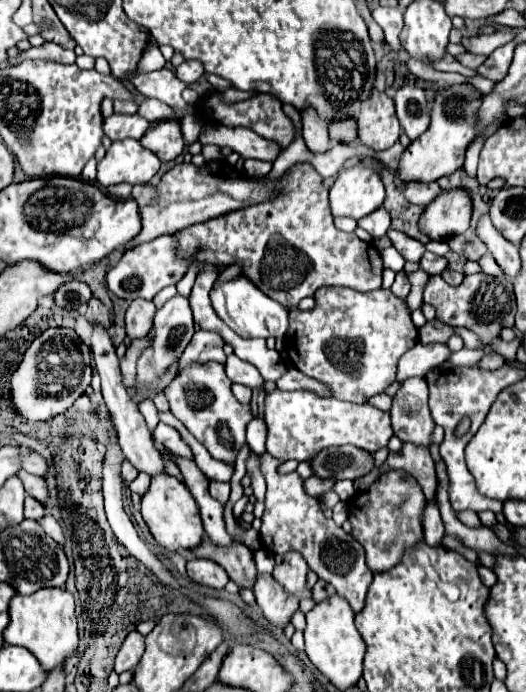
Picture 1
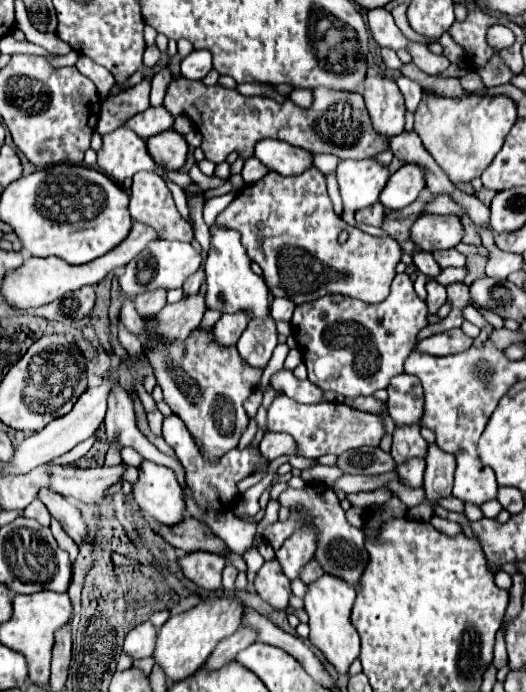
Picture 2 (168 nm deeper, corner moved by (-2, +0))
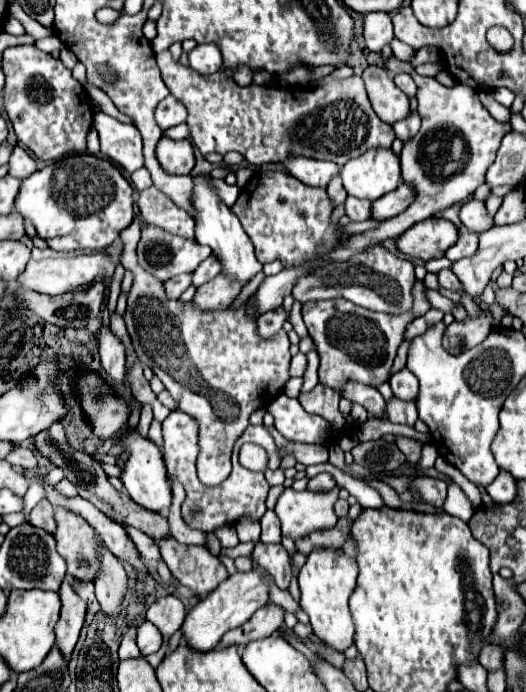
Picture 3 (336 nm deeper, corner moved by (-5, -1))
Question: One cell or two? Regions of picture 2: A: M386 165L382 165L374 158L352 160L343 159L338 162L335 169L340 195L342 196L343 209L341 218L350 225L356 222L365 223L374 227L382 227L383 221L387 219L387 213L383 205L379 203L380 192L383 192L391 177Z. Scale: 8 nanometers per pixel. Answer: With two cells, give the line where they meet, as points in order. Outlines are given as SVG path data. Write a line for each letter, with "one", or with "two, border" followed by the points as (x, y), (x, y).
A: two, border (378, 202), (376, 201), (370, 206), (357, 210), (353, 214), (355, 222)

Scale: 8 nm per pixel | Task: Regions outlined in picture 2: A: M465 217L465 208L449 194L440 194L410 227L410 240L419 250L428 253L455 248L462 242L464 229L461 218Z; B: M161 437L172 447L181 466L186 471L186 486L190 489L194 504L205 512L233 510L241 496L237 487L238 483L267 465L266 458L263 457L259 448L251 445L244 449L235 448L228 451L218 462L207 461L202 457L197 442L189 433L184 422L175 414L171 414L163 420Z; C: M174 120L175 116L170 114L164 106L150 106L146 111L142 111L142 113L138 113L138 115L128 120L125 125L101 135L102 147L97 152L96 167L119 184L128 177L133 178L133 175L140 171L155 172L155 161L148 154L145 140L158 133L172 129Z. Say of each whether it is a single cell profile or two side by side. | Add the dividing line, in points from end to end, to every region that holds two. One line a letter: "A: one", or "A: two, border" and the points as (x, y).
A: two, border (425, 212), (455, 214), (460, 218)
B: one
C: two, border (125, 125), (135, 131), (145, 139)

